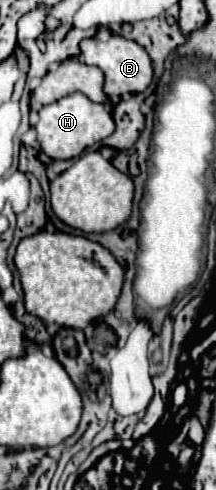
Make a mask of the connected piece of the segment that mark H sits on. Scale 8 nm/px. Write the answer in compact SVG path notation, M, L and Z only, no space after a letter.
M75 92L43 106L39 110L39 122L35 124L35 130L37 130L37 140L41 144L41 152L45 152L53 160L71 160L77 158L85 148L113 134L115 122L101 104L91 102L81 92Z

